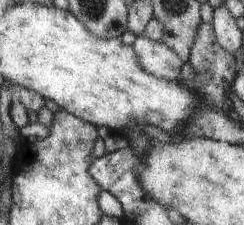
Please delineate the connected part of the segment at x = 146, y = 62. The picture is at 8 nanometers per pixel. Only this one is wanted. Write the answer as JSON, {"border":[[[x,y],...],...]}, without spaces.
{"border":[[[140,34],[131,46],[137,53],[139,64],[148,73],[168,81],[180,80],[184,63],[164,42],[152,41]]]}

